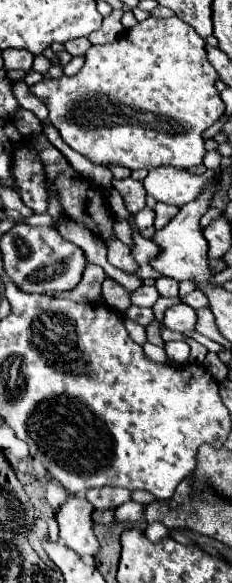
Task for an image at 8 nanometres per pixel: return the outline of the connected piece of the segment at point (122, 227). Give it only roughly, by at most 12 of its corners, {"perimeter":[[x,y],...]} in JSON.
{"perimeter":[[115,219],[116,237],[132,249],[134,243],[129,223]]}

